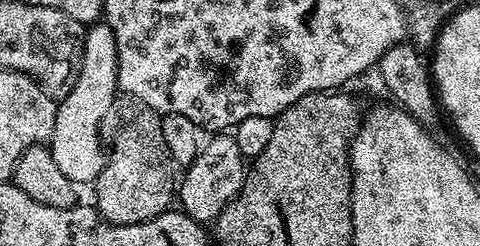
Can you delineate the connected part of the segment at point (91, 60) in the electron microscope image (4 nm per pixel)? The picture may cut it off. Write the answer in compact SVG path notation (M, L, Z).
M96 21L86 28L81 39L81 54L77 59L77 74L71 90L58 100L55 108L55 128L49 144L53 161L65 177L76 185L94 184L103 168L101 128L105 113L117 102L117 41L106 21Z

